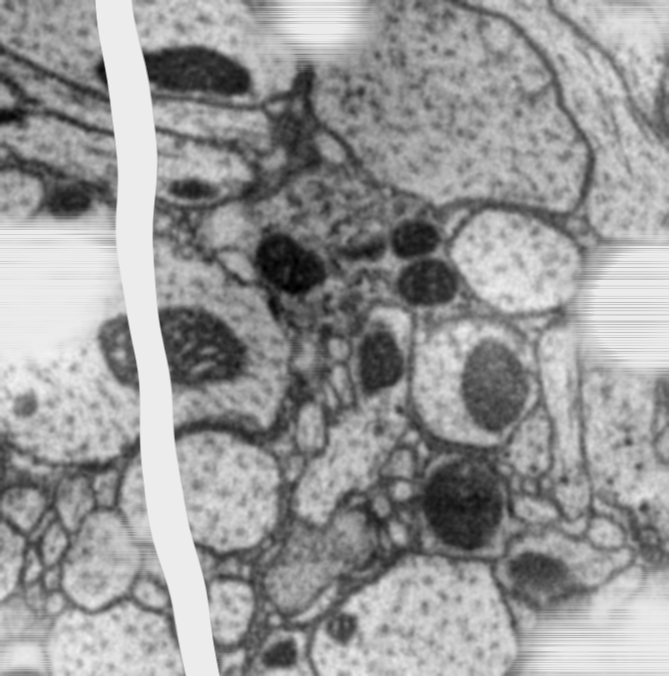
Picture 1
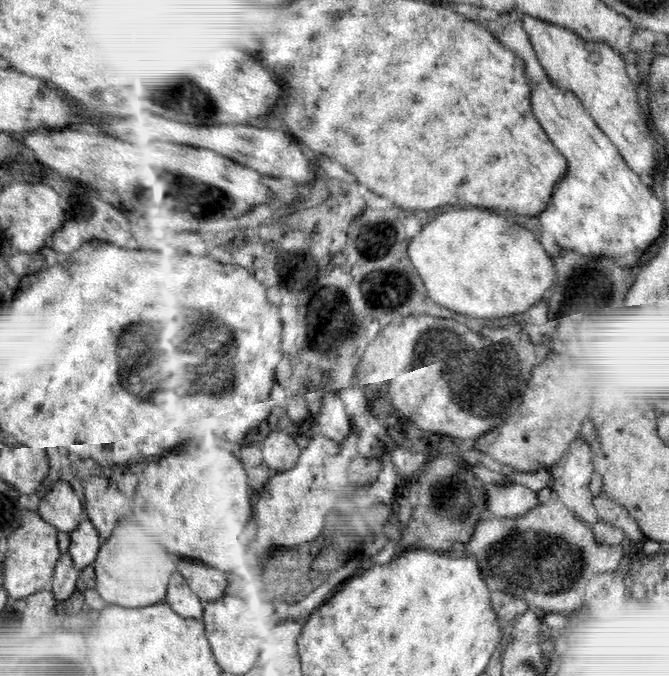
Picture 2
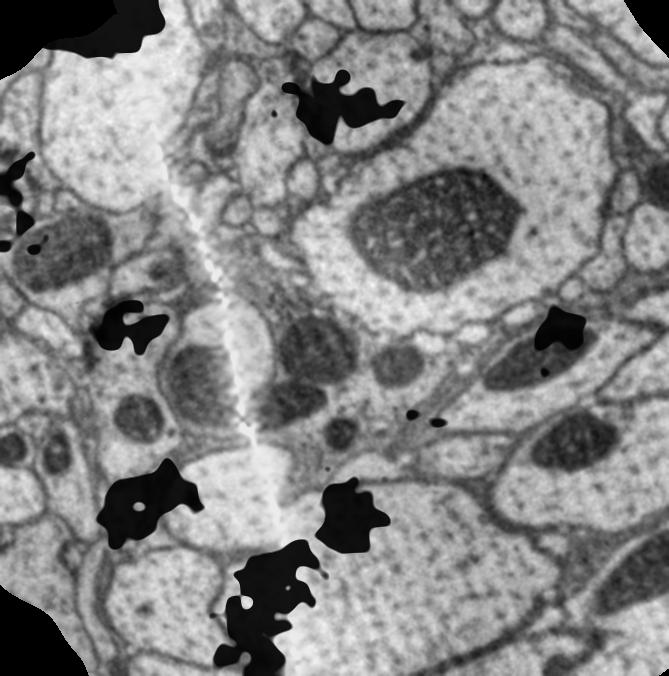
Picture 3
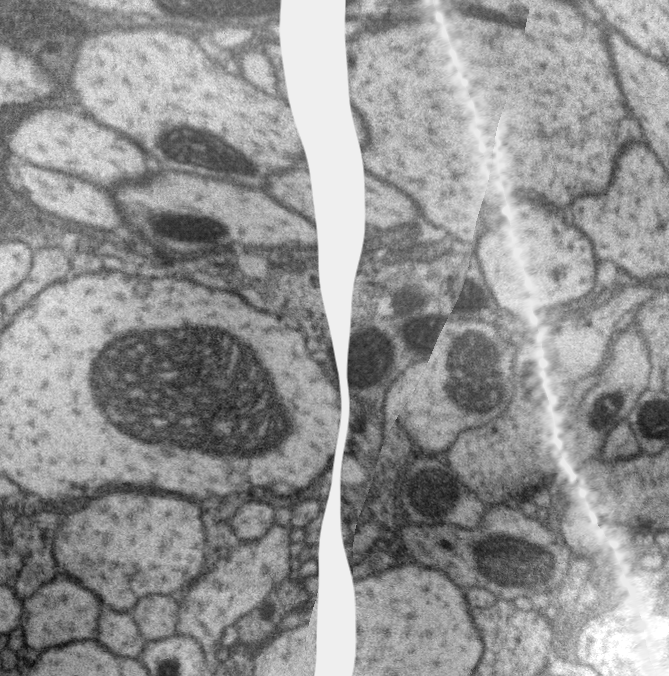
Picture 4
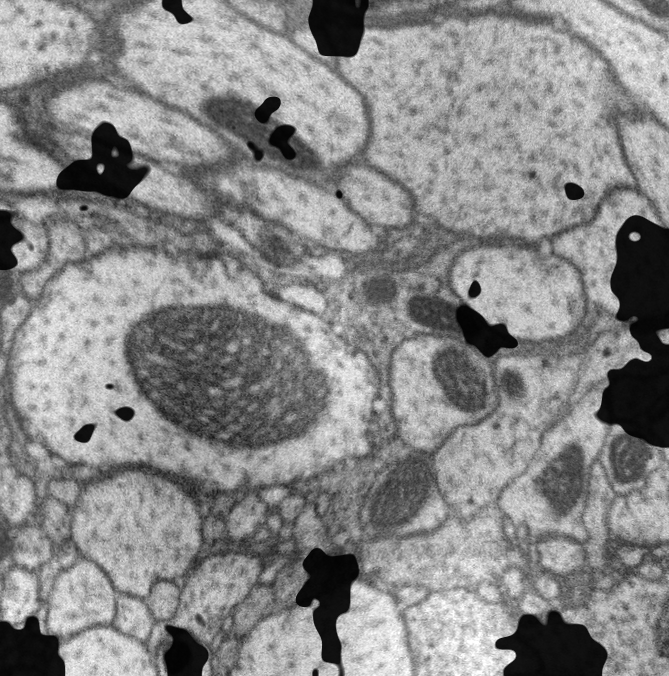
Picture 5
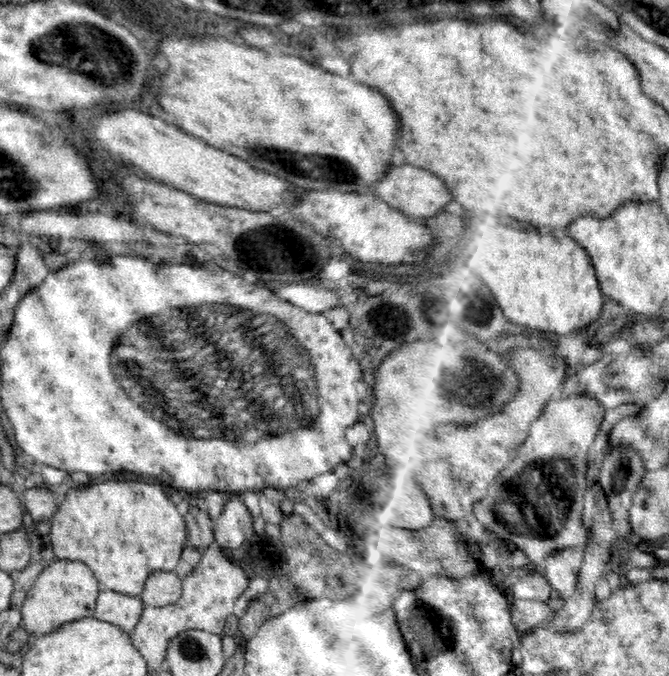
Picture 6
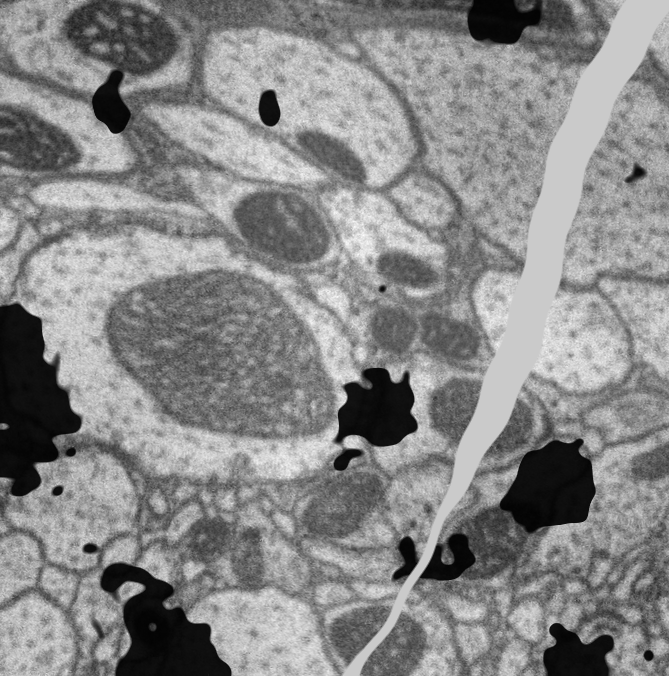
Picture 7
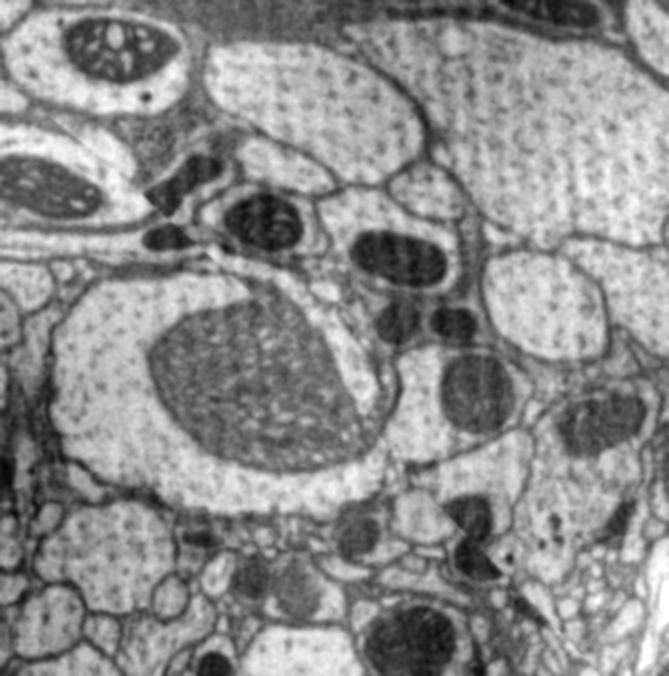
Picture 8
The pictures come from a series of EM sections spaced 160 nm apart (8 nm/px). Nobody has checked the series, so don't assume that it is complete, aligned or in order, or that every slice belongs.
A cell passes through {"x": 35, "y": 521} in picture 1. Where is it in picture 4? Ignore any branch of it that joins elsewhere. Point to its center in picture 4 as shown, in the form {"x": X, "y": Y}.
{"x": 2, "y": 564}

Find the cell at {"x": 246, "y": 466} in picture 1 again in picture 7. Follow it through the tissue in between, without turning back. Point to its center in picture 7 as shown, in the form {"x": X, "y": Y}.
{"x": 76, "y": 503}

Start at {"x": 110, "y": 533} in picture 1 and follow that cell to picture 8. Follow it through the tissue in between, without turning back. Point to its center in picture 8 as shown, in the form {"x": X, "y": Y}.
{"x": 50, "y": 621}

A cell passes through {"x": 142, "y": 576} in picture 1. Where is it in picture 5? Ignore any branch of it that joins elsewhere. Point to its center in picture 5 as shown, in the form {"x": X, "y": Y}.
{"x": 135, "y": 617}

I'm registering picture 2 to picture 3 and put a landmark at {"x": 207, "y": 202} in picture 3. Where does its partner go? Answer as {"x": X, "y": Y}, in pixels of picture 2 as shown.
{"x": 366, "y": 501}

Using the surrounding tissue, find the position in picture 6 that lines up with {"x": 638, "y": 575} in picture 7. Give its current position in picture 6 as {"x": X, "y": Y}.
{"x": 660, "y": 540}

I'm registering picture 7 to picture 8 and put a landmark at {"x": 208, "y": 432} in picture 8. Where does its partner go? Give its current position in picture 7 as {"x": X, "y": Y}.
{"x": 174, "y": 400}

